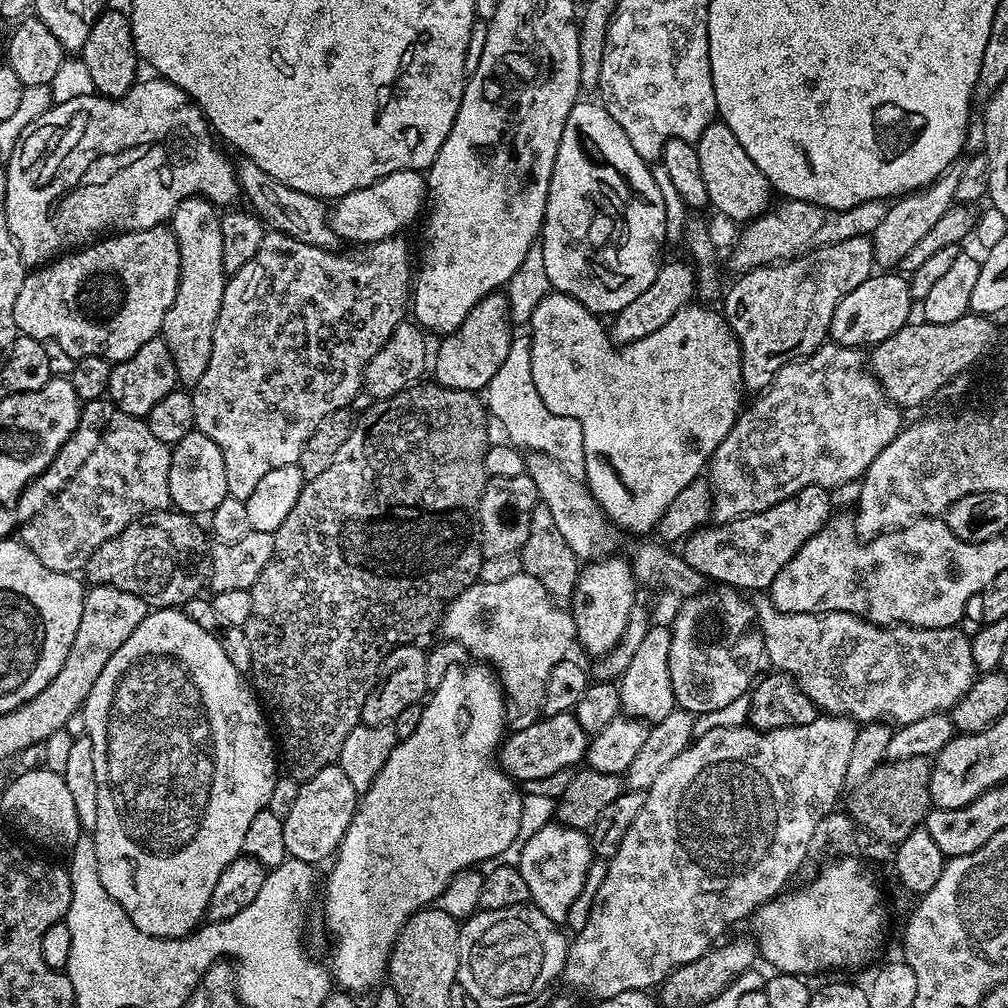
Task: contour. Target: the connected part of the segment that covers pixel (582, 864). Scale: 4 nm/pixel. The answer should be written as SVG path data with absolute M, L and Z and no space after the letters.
M559 822L544 824L532 837L521 843L522 858L518 865L526 881L528 899L546 918L563 925L570 914L570 905L586 882L586 870L590 870L594 859L592 841L583 828L571 828Z

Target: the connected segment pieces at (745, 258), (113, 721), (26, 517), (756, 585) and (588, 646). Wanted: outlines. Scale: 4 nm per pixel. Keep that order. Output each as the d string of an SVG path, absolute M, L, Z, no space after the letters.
M785 199L780 203L784 204L777 203L769 207L763 216L758 216L741 227L744 229L728 256L728 264L733 268L733 273L743 274L762 268L765 264L783 264L784 261L804 256L807 252L846 242L846 238L871 237L888 213L888 204L882 200L862 202L846 210L834 210L801 200Z
M179 607L157 608L149 611L138 630L110 654L98 682L90 686L90 694L82 709L84 731L94 746L94 778L98 782L98 822L94 829L96 857L98 858L98 878L110 894L130 914L130 922L151 936L189 936L205 919L210 894L218 883L218 874L230 866L242 854L242 838L254 818L270 802L270 790L278 775L278 748L270 731L270 721L245 673L238 671L230 663L230 658L222 651L222 646L214 634L202 630L198 622L190 619Z
M105 398L89 400L81 407L80 421L70 434L70 438L58 450L54 462L38 474L24 487L24 493L16 499L14 505L14 524L20 533L20 543L26 545L46 566L55 572L73 574L87 569L90 558L102 542L110 542L130 522L147 512L162 512L171 505L170 498L170 458L172 449L169 445L158 442L150 430L147 419L126 414L117 404Z
M806 486L797 496L789 496L761 512L740 516L725 524L712 522L696 529L683 541L682 555L687 564L704 576L705 581L756 594L771 589L782 566L786 566L786 562L790 562L790 558L794 558L794 554L798 554L814 534L826 527L832 511L834 505L829 489Z
M609 554L585 563L574 586L570 611L576 626L579 647L584 647L592 658L607 656L619 644L630 618L630 610L637 607L636 588L638 581L632 572L631 563L620 554Z

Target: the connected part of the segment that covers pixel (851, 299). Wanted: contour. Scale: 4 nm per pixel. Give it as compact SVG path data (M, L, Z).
M892 270L880 275L884 276L868 276L862 286L854 286L854 290L850 290L850 294L846 294L838 302L828 331L829 337L835 343L864 350L869 346L881 344L909 323L911 316L908 315L912 312L914 301L912 292L908 289L908 280Z

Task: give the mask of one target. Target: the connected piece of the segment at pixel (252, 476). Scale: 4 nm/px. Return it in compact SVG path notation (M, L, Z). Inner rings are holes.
M275 230L265 231L262 238L262 246L258 250L258 254L254 254L254 258L250 262L246 262L246 266L242 266L242 270L231 273L227 277L224 293L222 294L222 306L218 310L218 322L214 326L214 346L210 350L210 366L206 366L206 374L202 374L202 378L191 389L192 401L194 402L194 422L196 423L195 431L206 434L206 438L210 438L218 445L218 450L222 450L222 462L226 462L226 486L228 487L229 496L236 499L246 501L250 498L250 494L254 494L254 486L258 486L258 482L262 482L262 478L266 478L266 474L270 474L270 470L278 470L278 466L290 466L291 464L300 463L300 455L302 454L302 446L310 438L310 434L318 426L318 422L322 422L322 418L326 418L334 410L339 408L348 408L351 400L355 398L364 388L364 371L370 362L370 358L374 358L374 354L378 354L378 350L382 350L382 346L392 337L394 330L410 312L410 289L414 284L414 268L408 265L408 244L404 241L403 235L393 236L390 240L380 240L377 244L367 245L368 264L364 260L355 260L352 256L339 256L339 251L319 248L318 246L310 246L306 242L298 242L294 238L290 238L286 234Z

